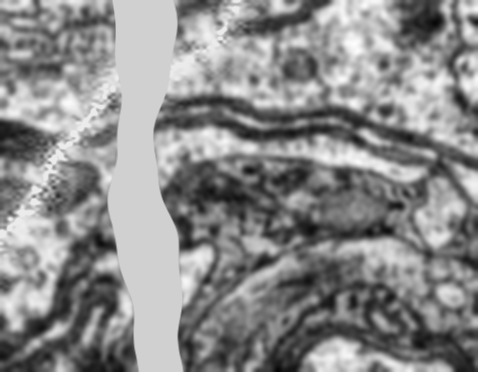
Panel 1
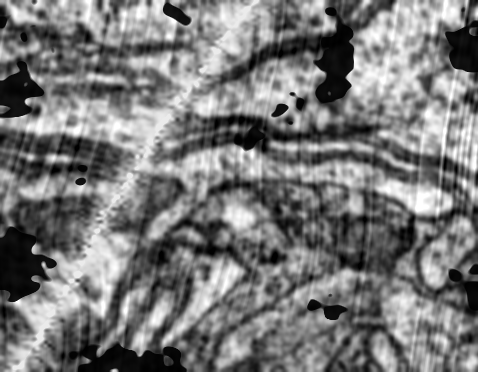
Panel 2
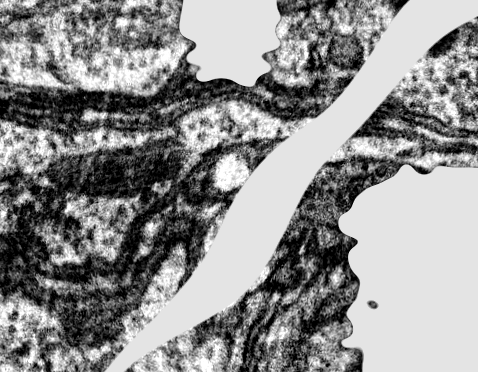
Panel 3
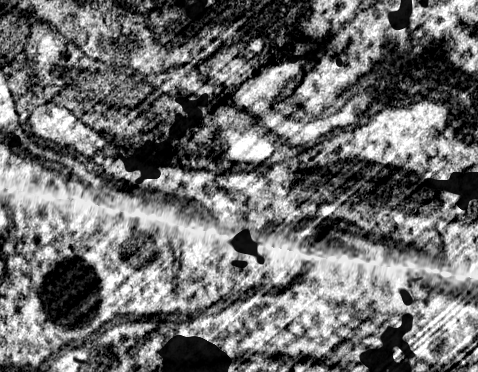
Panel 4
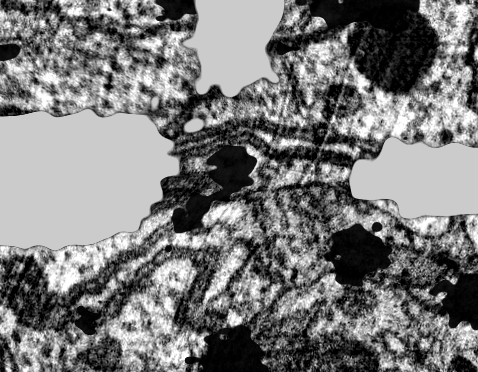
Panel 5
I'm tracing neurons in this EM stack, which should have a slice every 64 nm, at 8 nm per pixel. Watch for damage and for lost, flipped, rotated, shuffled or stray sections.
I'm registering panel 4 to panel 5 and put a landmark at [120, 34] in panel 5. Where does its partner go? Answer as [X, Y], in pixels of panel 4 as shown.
[324, 361]

